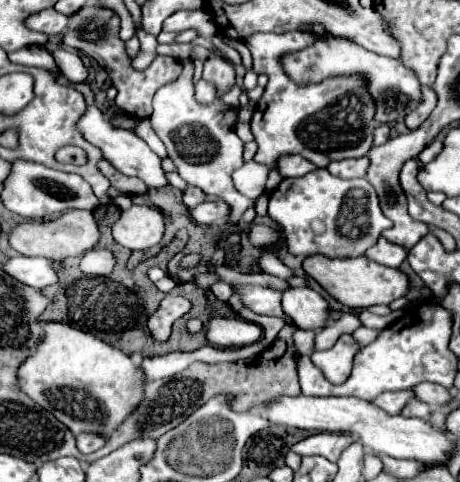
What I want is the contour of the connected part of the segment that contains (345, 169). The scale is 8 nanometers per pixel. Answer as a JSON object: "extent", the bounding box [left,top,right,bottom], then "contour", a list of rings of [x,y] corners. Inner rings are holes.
{"extent":[327,156,369,178],"contour":[[[369,156],[363,158],[355,158],[355,160],[335,160],[329,162],[327,170],[339,178],[361,178],[367,174],[367,166],[369,166]]]}

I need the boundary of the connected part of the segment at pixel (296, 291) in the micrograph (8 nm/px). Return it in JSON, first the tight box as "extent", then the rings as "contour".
{"extent":[281,286,327,330],"contour":[[[291,286],[281,292],[281,304],[299,328],[321,330],[327,326],[327,300],[307,286]]]}

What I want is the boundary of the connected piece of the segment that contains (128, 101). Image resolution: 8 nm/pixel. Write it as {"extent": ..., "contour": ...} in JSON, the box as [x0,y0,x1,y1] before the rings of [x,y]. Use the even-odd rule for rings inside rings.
{"extent":[63,6,181,118],"contour":[[[83,6],[77,14],[73,14],[69,18],[69,32],[63,36],[63,44],[73,46],[73,48],[77,46],[77,50],[81,50],[83,54],[97,60],[97,64],[105,68],[112,85],[117,88],[115,104],[121,112],[125,112],[133,118],[149,118],[153,112],[153,108],[151,108],[153,94],[161,86],[165,86],[167,82],[173,82],[181,74],[181,64],[175,58],[157,56],[147,70],[143,70],[143,72],[133,70],[131,60],[127,58],[126,44],[119,37],[120,23],[119,16],[113,10],[97,8],[97,6]],[[75,32],[77,32],[77,40],[75,40]]]}

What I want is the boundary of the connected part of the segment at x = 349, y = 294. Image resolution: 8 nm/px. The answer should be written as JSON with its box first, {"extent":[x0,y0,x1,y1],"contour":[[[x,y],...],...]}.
{"extent":[303,254,407,308],"contour":[[[315,254],[303,260],[303,270],[337,302],[349,308],[367,308],[373,304],[389,304],[395,298],[407,292],[407,276],[395,268],[381,266],[377,262],[367,260],[365,256],[347,258],[347,260],[331,260],[327,256]]]}

